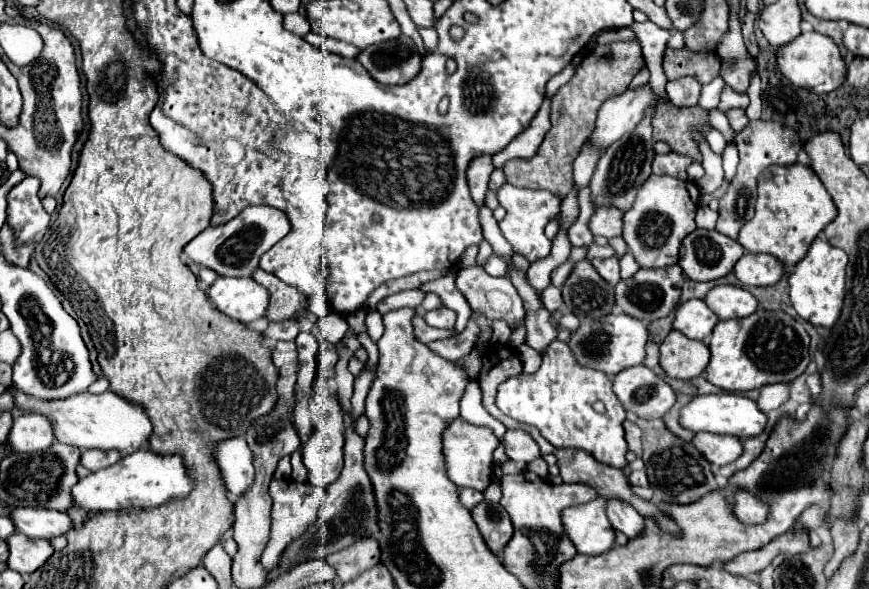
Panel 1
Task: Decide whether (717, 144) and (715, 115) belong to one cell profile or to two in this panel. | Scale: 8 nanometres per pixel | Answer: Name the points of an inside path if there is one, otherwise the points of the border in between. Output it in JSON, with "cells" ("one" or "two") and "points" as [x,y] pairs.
{"cells":"two","points":[[711,127],[719,130],[723,134],[727,144]]}

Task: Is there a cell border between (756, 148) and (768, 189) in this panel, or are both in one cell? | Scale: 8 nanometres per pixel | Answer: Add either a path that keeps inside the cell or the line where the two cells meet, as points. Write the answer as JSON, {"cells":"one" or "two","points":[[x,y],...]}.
{"cells":"two","points":[[737,240],[741,227],[754,217],[760,174],[773,165],[789,166],[797,162]]}

